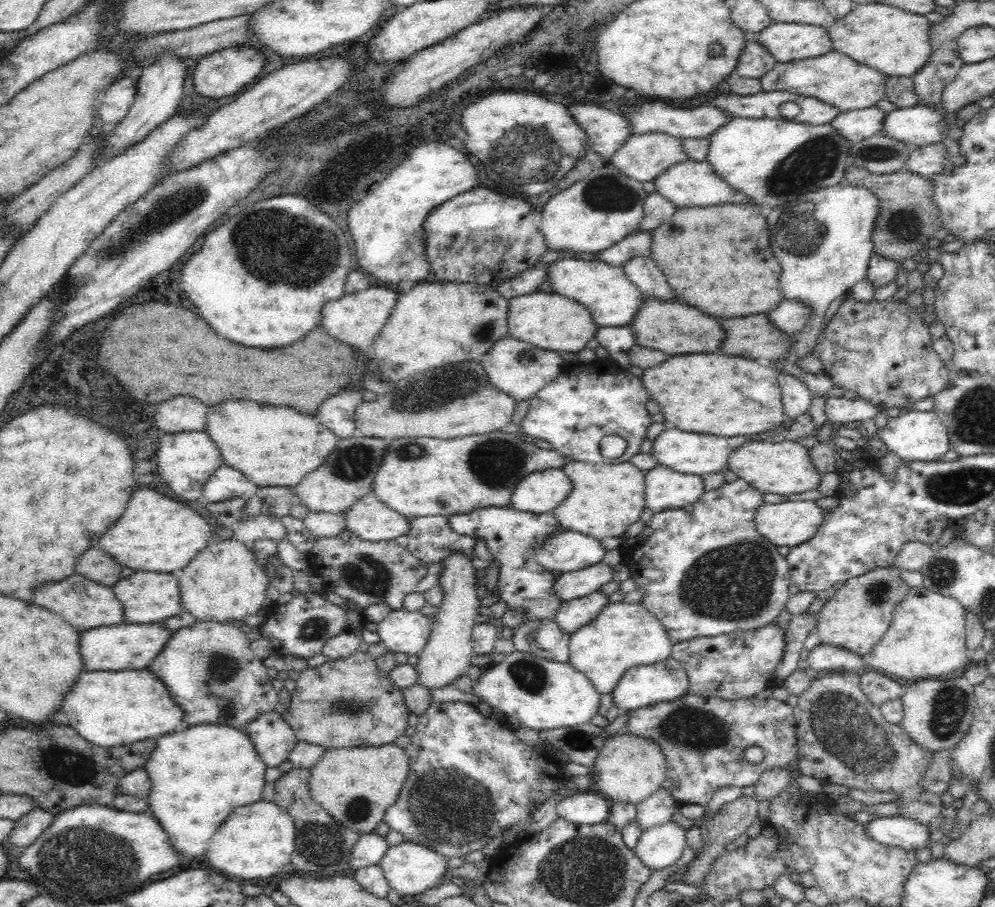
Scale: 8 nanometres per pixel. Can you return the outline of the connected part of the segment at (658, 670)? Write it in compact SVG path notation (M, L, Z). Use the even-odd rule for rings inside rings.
M670 657L658 664L630 667L629 669L624 672L620 682L616 684L616 688L611 693L614 704L621 708L622 712L633 711L660 701L676 700L680 696L686 696L689 692L690 680L686 669L674 658Z

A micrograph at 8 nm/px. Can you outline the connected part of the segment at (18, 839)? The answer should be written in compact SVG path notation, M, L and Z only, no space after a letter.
M34 807L17 821L8 835L5 845L11 849L27 847L46 827L49 827L55 815L40 807Z

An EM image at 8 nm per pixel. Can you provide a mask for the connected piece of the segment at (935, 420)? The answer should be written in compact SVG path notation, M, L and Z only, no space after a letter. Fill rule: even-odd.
M914 409L896 418L889 418L887 425L879 430L878 436L890 451L900 456L902 461L933 461L950 450L946 425L933 411Z

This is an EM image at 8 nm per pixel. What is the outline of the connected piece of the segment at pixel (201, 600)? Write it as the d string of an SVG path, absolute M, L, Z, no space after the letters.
M234 538L220 539L220 542L207 544L191 561L177 574L182 607L192 614L196 621L215 621L230 623L242 620L247 616L262 610L262 601L266 596L269 576L263 566L256 563L250 547Z

